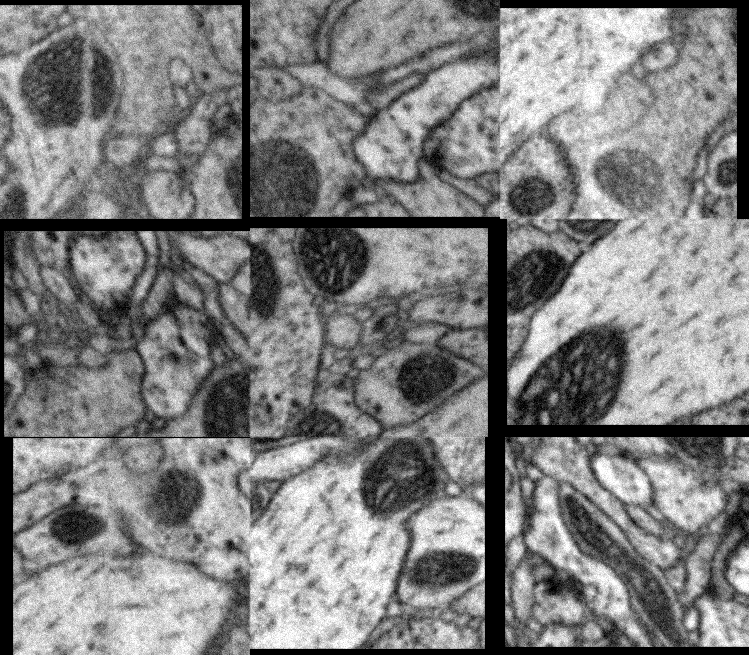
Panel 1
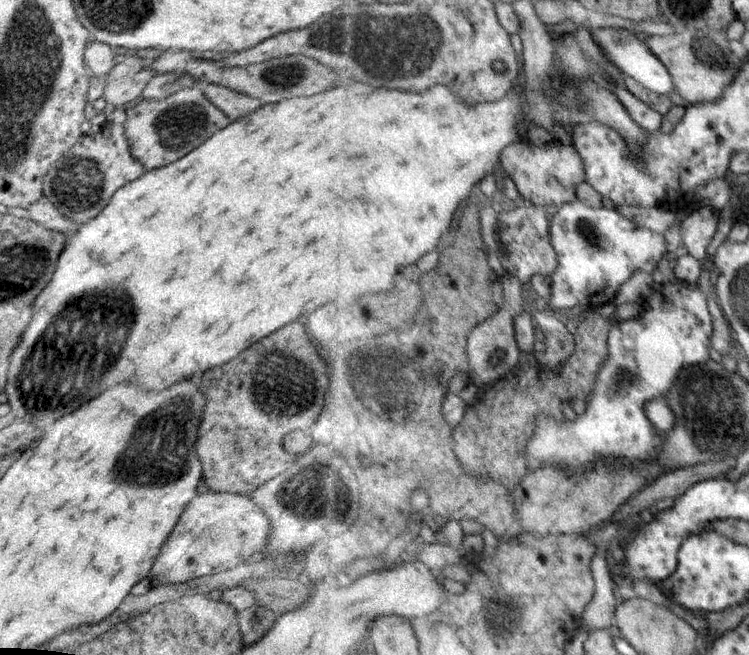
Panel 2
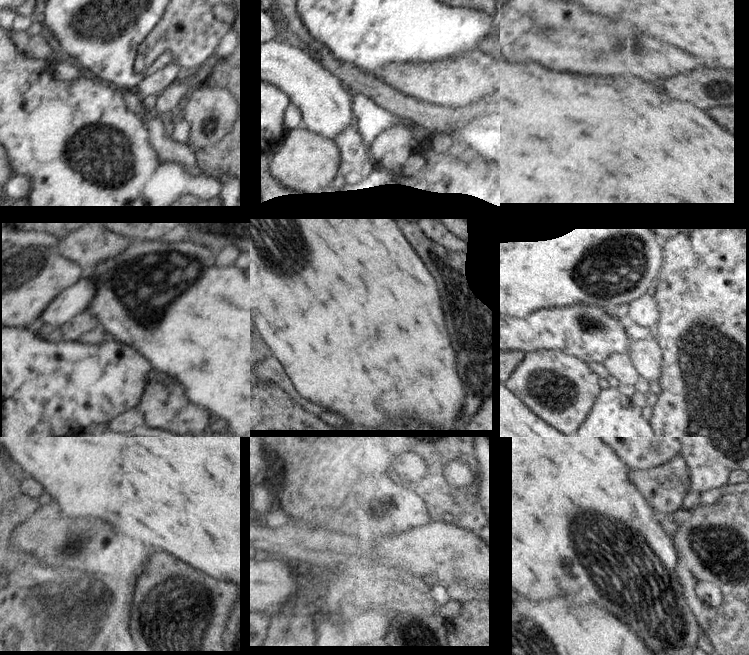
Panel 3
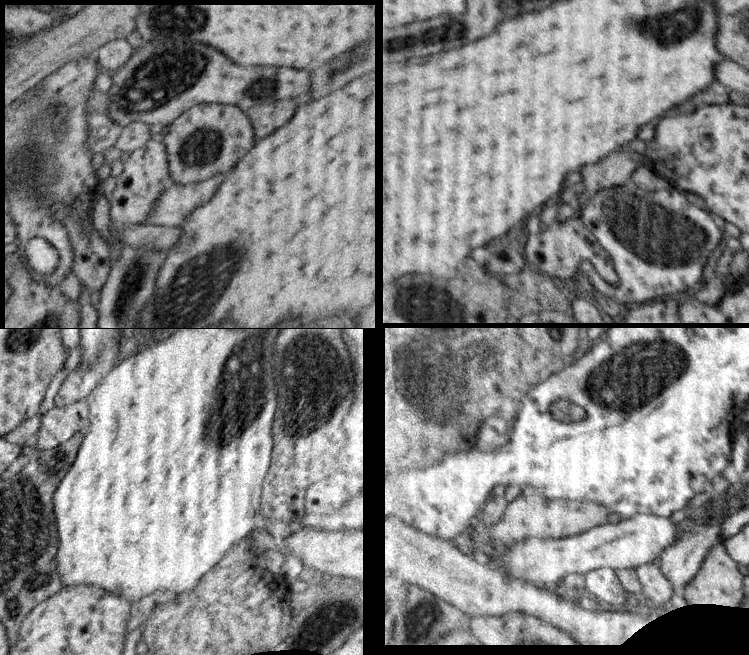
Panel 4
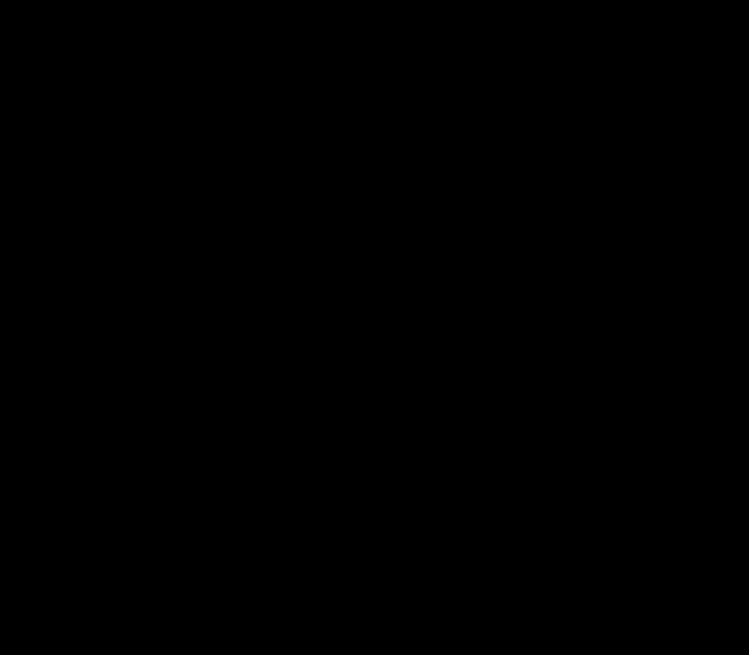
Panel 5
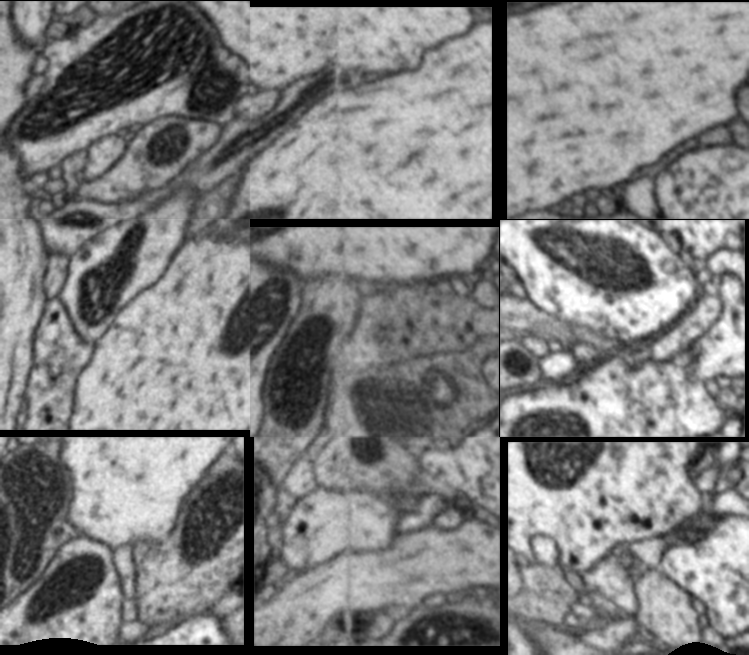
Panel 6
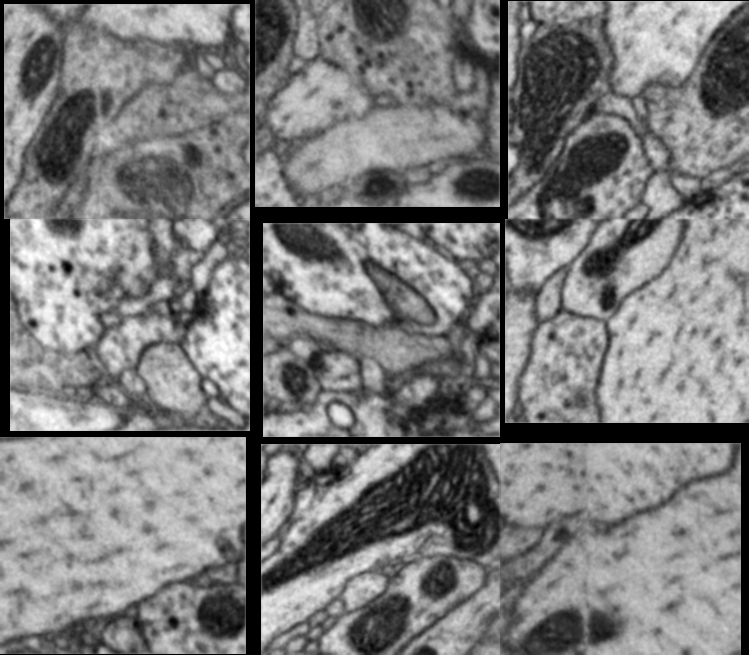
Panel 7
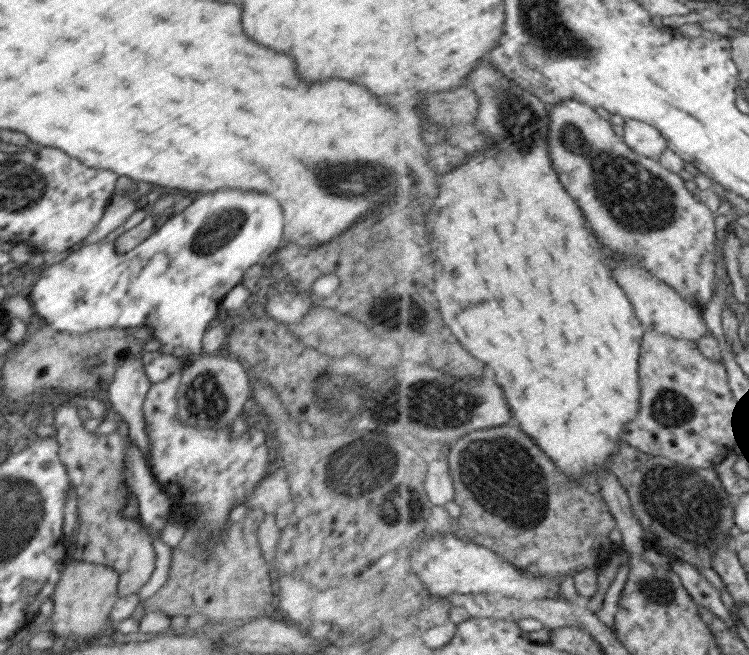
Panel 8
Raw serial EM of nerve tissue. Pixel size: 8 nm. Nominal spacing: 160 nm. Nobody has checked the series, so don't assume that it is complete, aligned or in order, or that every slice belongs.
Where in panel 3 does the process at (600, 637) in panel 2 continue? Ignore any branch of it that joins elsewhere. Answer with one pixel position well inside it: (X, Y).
(352, 163)

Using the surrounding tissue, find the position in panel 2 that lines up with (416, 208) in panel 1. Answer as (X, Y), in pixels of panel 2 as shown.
(645, 643)

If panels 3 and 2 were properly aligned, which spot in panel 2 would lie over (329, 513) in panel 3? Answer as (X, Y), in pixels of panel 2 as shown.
(359, 503)

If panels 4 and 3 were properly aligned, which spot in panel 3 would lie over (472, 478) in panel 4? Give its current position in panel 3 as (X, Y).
(282, 495)

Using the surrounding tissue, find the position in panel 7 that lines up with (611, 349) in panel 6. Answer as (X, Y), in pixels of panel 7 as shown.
(379, 352)

